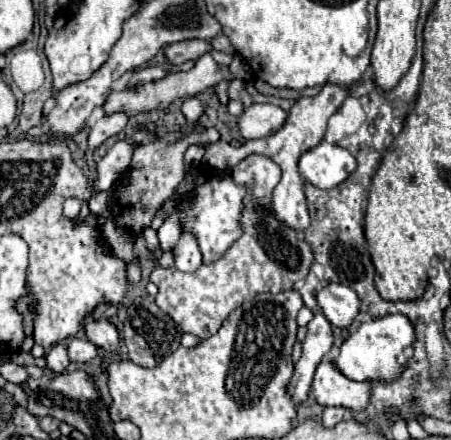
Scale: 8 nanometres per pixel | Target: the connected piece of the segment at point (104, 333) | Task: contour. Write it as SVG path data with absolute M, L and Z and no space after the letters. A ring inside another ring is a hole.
M87 315L83 319L83 327L85 327L85 335L89 341L93 341L97 347L103 347L107 351L113 351L119 343L119 333L115 329L115 325L111 325L109 321L97 321L91 315Z

